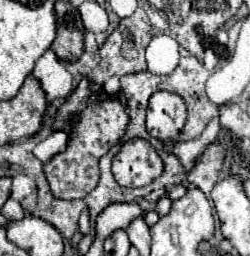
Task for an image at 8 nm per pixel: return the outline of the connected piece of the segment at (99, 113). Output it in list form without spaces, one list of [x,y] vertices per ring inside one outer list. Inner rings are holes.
[[[82,78],[72,96],[58,108],[52,122],[52,130],[62,130],[70,136],[66,150],[44,164],[44,174],[52,196],[64,200],[86,198],[100,180],[100,158],[122,140],[126,126],[128,106],[124,106],[124,98],[120,98],[120,94],[106,94],[104,90],[98,90],[88,78]]]

